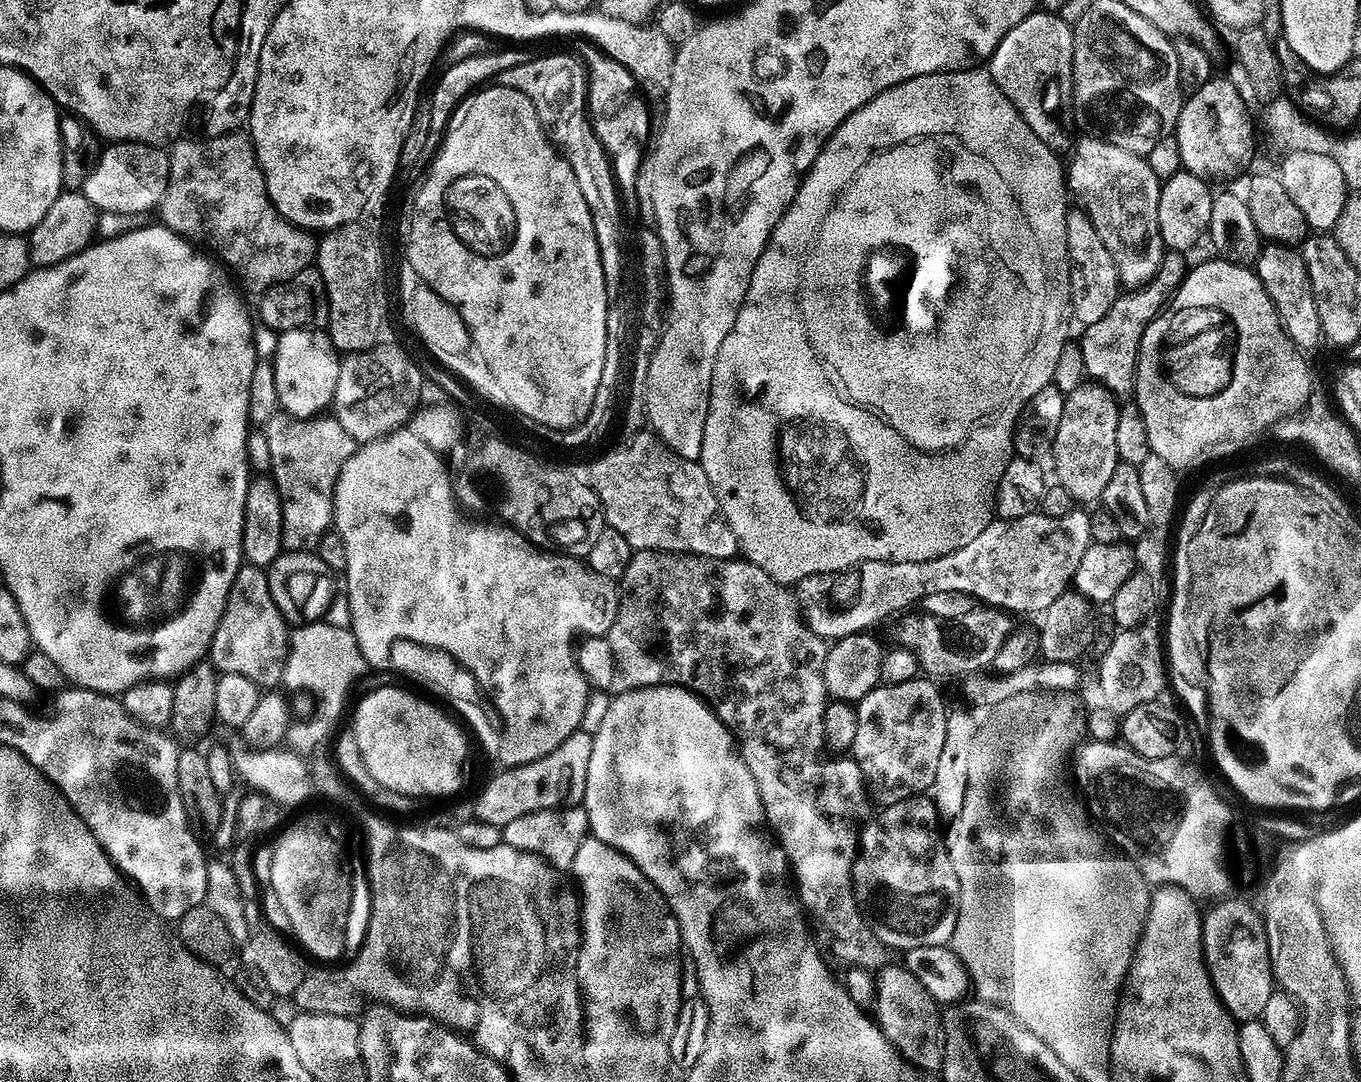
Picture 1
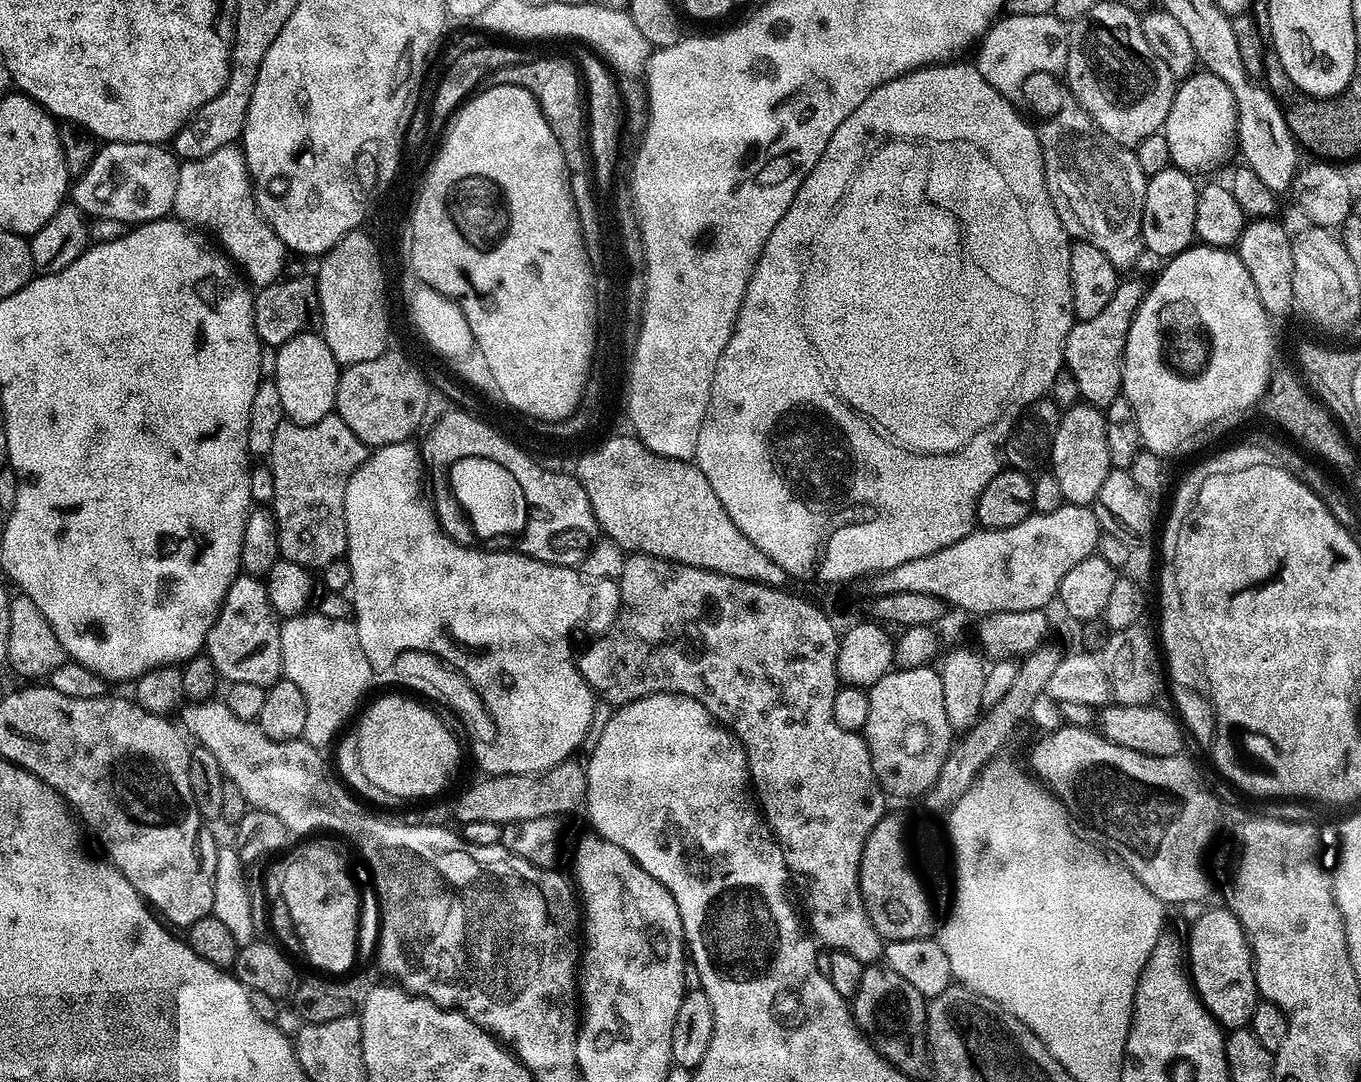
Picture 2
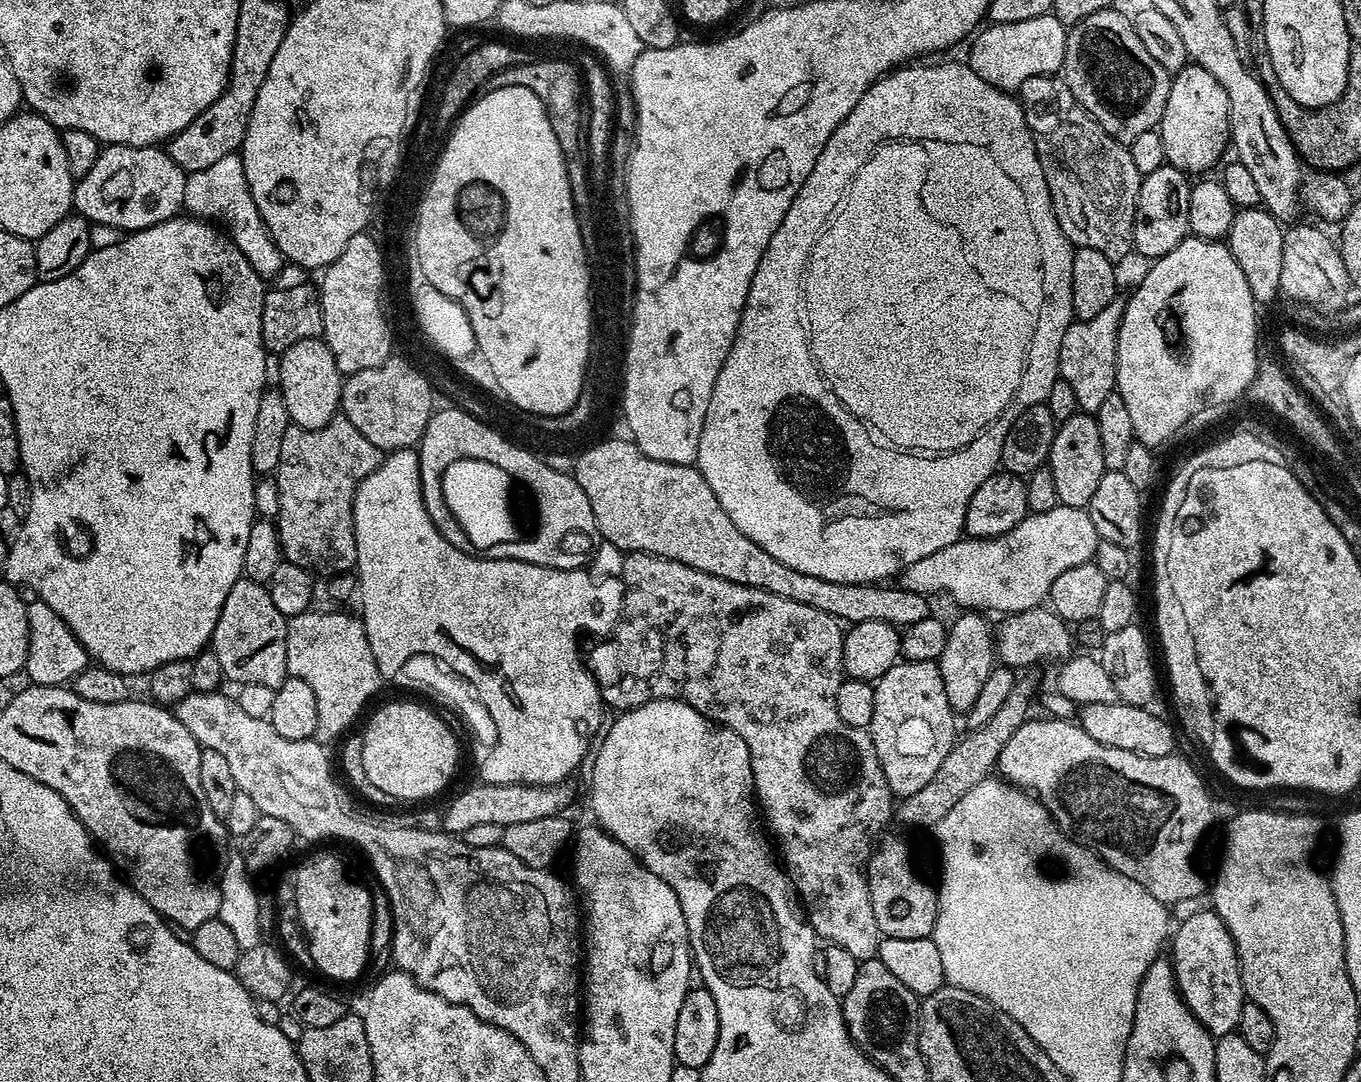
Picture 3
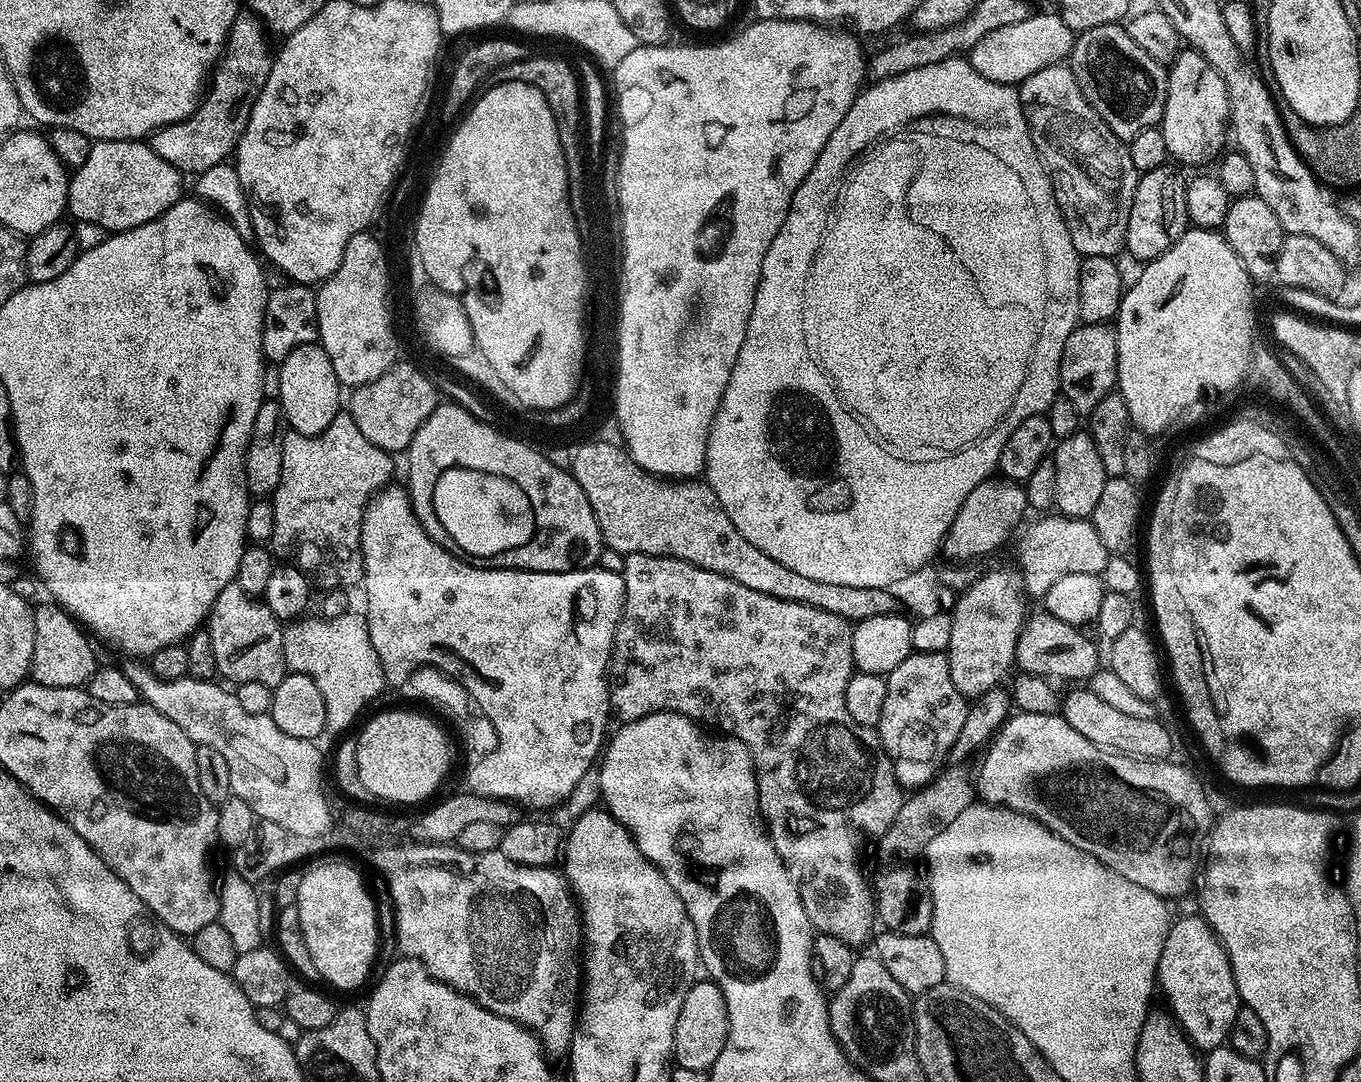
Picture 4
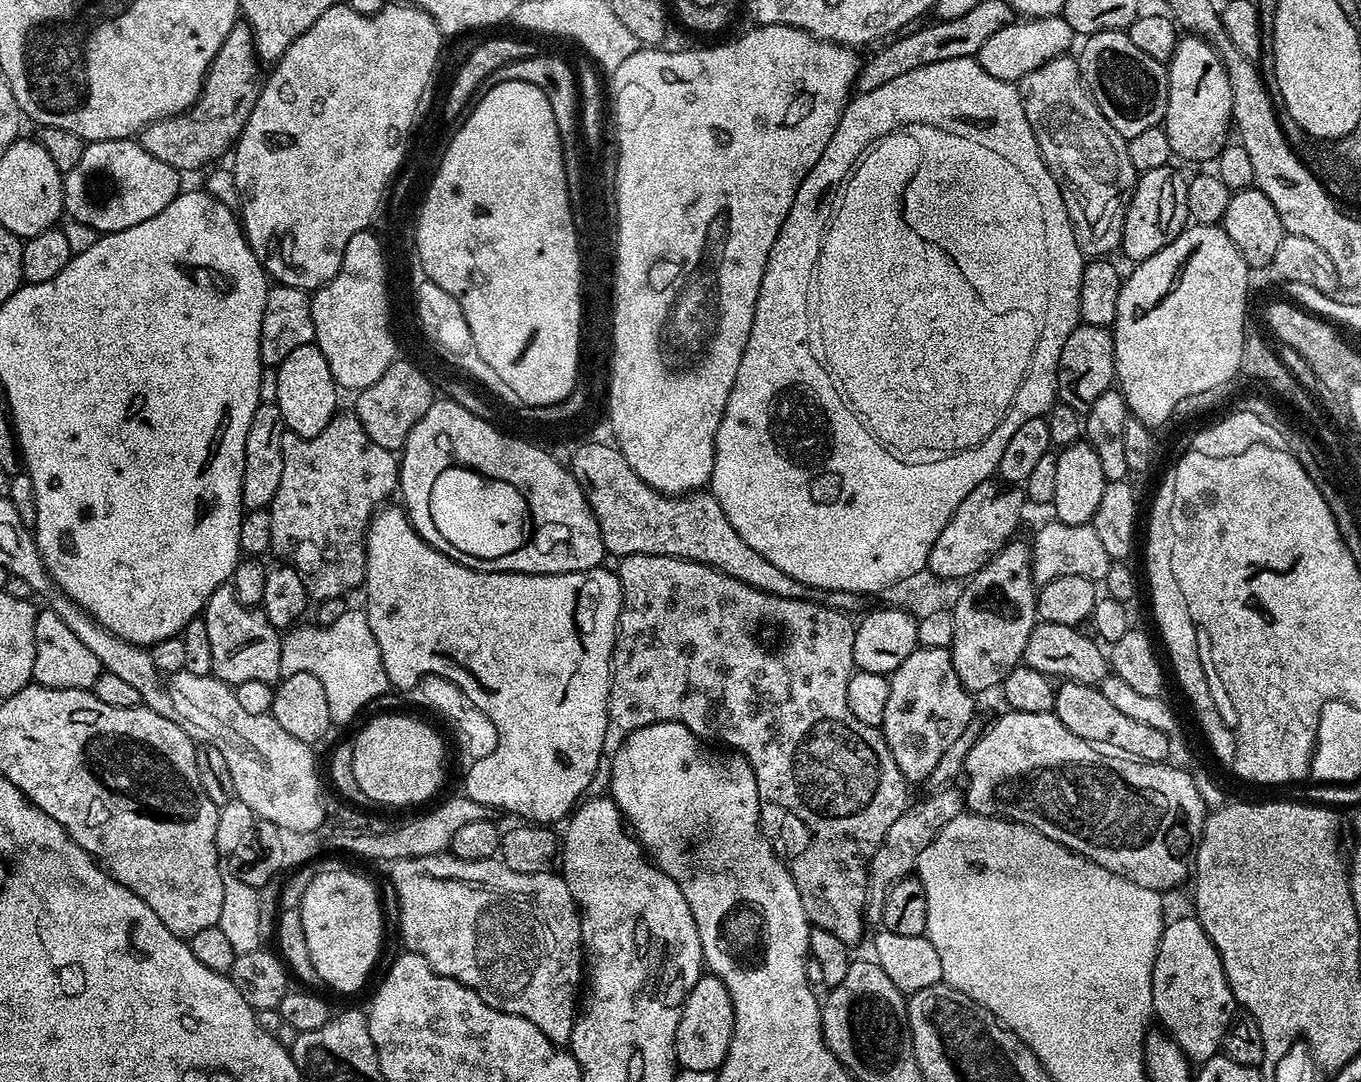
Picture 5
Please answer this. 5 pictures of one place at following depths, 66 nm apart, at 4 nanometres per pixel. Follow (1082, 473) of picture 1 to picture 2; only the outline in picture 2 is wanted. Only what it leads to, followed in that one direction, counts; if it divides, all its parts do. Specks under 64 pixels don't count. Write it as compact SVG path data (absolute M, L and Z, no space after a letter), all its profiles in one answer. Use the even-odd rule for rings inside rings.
M1077 402L1063 409L1058 434L1054 434L1051 464L1050 472L1056 476L1067 503L1085 506L1096 504L1098 490L1102 490L1102 482L1106 482L1106 474L1113 466L1110 462L1110 446L1106 446L1104 413L1095 404Z

